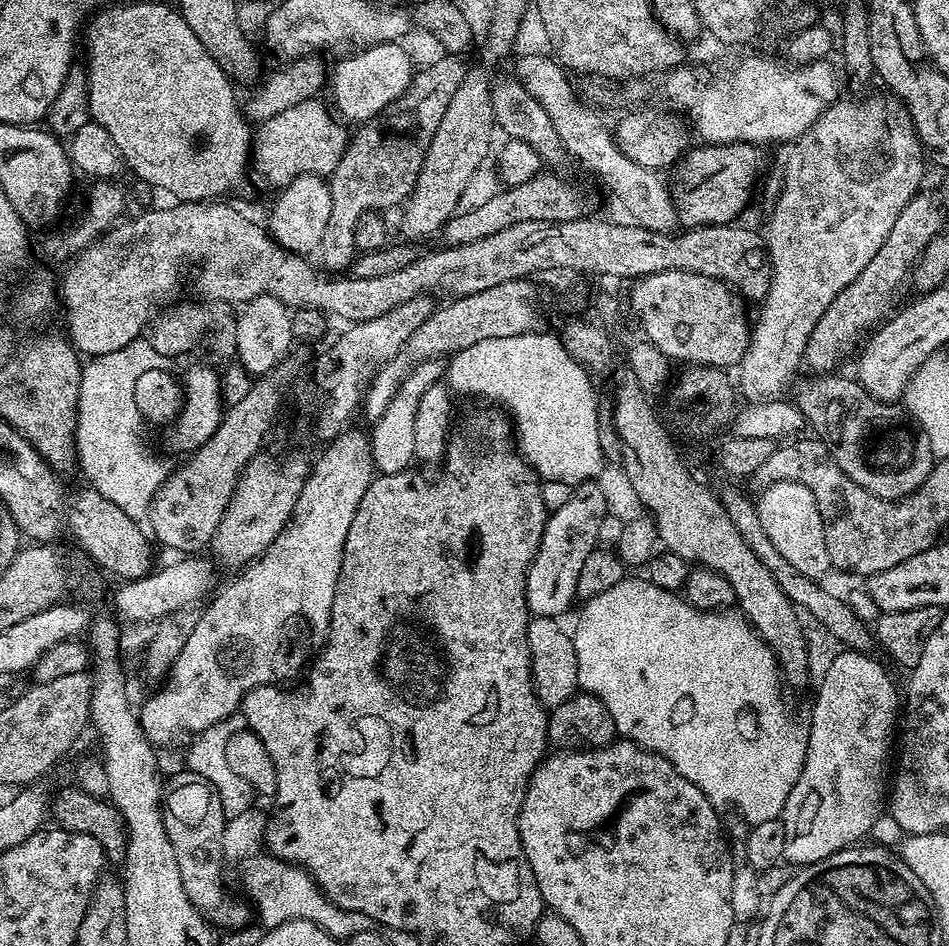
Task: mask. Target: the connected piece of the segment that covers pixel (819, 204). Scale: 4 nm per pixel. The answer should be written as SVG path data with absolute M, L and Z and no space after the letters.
M896 98L849 99L837 99L812 124L810 131L791 145L792 153L784 164L784 185L768 216L766 231L772 285L762 301L764 317L757 324L755 321L748 338L748 349L738 365L738 388L745 401L769 402L785 395L788 383L804 364L804 351L818 318L822 318L830 302L834 302L834 298L838 298L838 294L846 290L862 270L866 270L870 258L882 250L886 234L894 230L898 214L902 214L906 205L921 191L926 152L904 104Z

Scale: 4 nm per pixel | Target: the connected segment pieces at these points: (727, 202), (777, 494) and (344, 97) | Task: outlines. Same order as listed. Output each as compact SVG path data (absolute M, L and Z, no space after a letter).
M754 144L699 147L692 153L689 151L674 168L676 185L672 184L670 191L679 223L689 229L739 221L744 207L752 200L756 179L764 168L765 149Z
M783 480L768 485L759 495L754 500L759 521L778 553L794 566L798 574L809 576L812 580L819 581L820 576L831 573L832 559L826 550L824 523L820 517L818 502L814 502L814 494L810 494L810 490L806 490L806 486L798 482Z
M400 42L376 44L372 48L356 50L351 54L353 56L338 61L334 66L331 65L331 103L341 121L352 126L363 126L369 120L375 120L388 106L403 96L412 82L414 63Z

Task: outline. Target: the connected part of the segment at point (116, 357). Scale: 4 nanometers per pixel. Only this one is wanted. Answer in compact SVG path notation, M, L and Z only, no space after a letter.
M141 338L122 346L122 350L93 356L87 363L80 373L76 415L79 471L84 471L85 481L94 491L114 502L130 518L143 521L157 490L168 479L170 468L140 441L142 417L134 400L134 388L143 371L161 367L162 357L151 339Z

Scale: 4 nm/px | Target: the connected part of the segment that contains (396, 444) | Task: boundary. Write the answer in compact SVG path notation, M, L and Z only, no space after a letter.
M439 359L426 360L422 365L413 367L400 381L400 388L386 406L384 413L375 417L373 424L376 425L373 426L372 432L370 431L372 463L383 475L389 476L395 472L403 472L411 465L408 463L416 460L414 417L417 415L418 402L428 387L435 385L445 375L445 372L445 365Z

